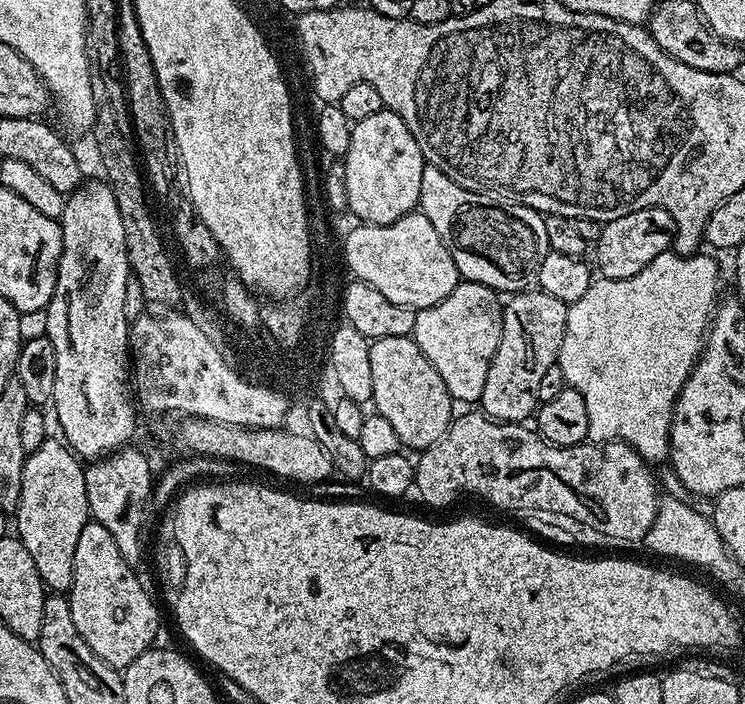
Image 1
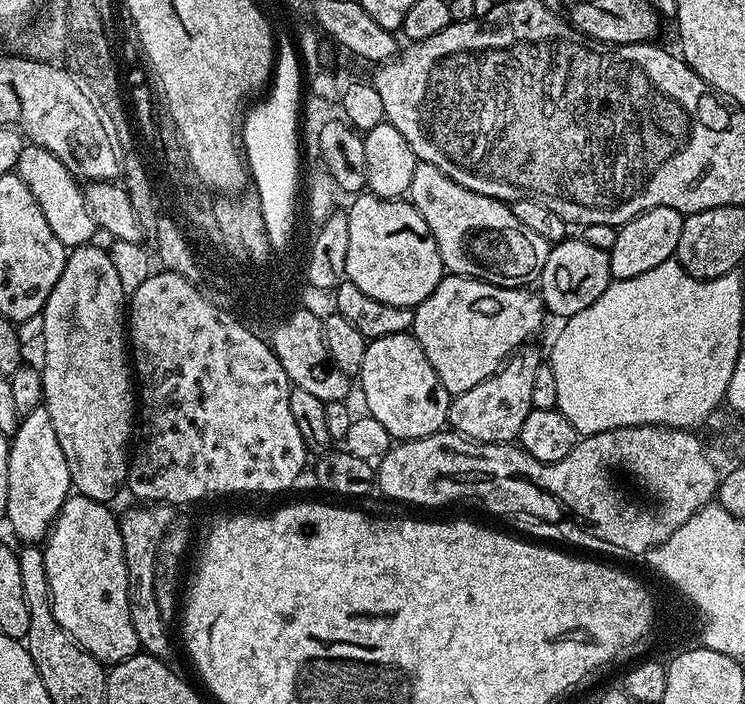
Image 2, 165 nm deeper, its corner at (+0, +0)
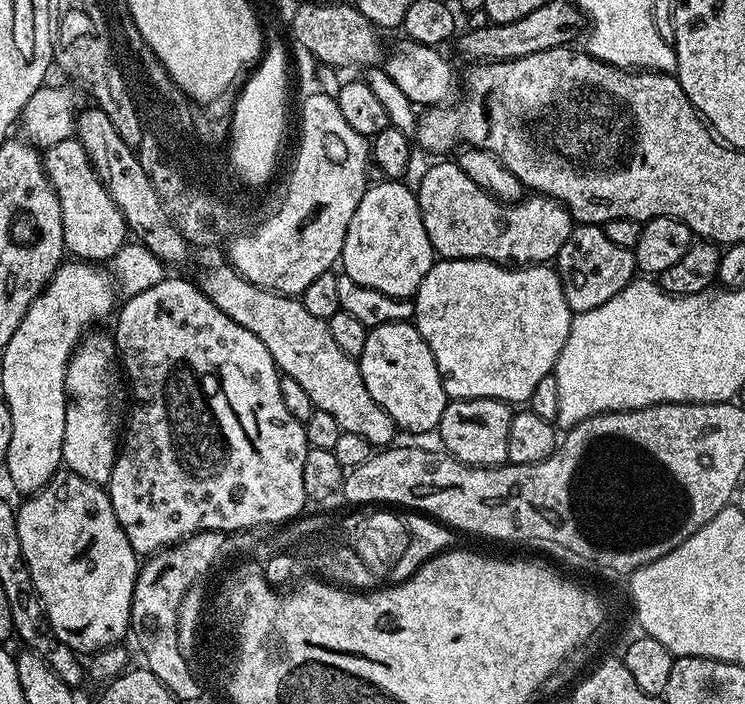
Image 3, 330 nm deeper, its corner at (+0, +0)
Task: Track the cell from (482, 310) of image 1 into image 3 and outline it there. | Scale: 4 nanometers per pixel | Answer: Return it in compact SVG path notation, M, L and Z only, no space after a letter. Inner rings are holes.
M437 259L422 278L414 297L414 323L422 334L440 371L449 400L494 398L513 406L524 406L542 378L553 375L556 359L566 346L573 311L566 302L560 275L552 266L505 266L491 260Z

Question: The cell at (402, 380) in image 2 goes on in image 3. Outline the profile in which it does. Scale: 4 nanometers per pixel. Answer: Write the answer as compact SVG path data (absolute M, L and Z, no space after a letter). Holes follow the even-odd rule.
M390 322L386 326L368 329L366 346L358 358L366 390L390 414L397 429L408 432L432 432L440 427L442 410L448 405L442 378L430 354L430 346L412 322Z

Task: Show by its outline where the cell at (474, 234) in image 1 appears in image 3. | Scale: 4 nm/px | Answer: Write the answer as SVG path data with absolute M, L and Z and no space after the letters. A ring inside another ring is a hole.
M444 158L441 164L432 164L420 176L420 185L415 185L416 201L426 226L426 234L432 243L433 253L446 260L491 260L505 266L544 266L555 261L558 250L570 238L574 227L572 215L567 208L549 196L529 195L519 204L501 204L490 194L483 192L460 169L459 163Z

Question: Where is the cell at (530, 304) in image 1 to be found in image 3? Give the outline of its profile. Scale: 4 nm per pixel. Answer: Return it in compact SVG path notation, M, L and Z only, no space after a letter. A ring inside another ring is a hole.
M494 398L449 400L442 410L438 429L443 451L455 460L478 468L495 468L497 464L508 463L506 442L510 438L513 411L513 405Z

